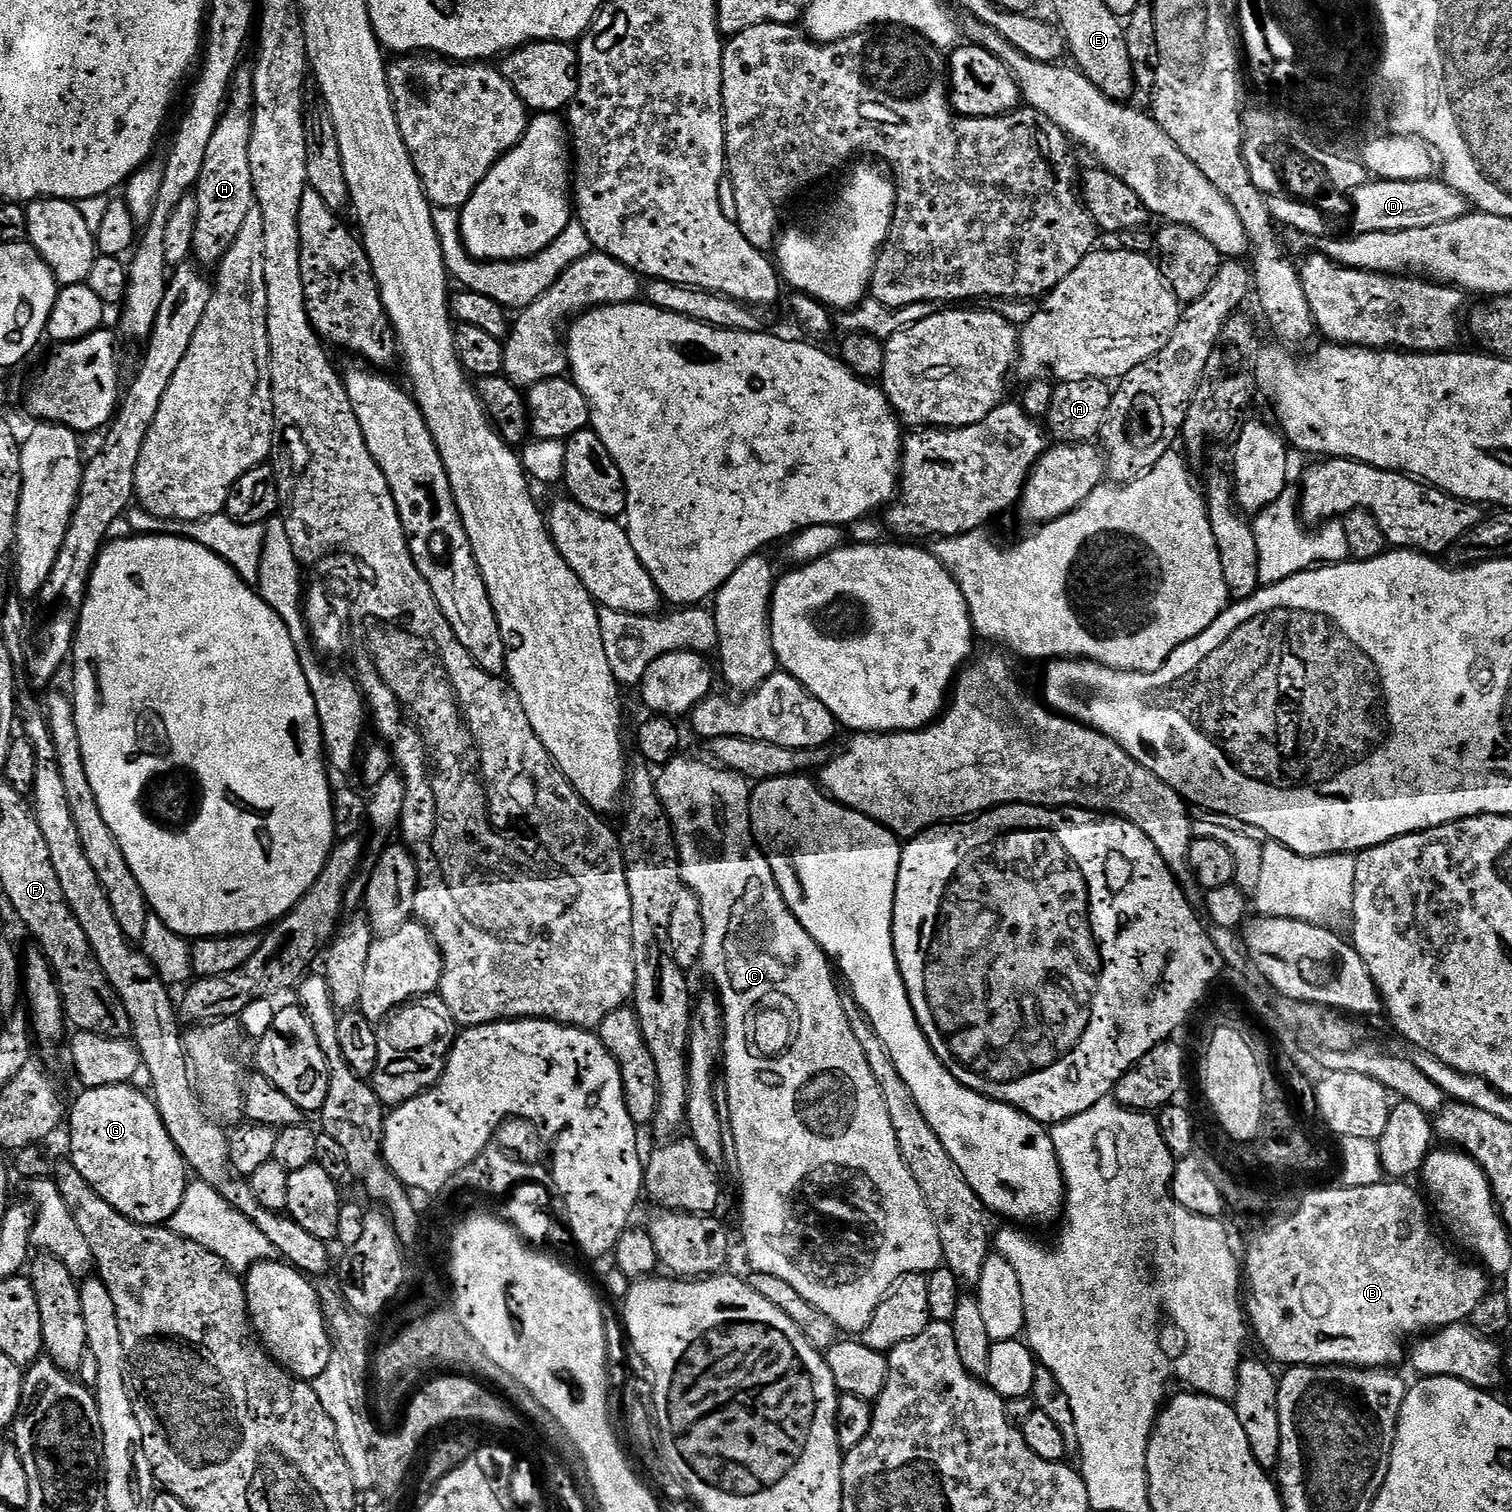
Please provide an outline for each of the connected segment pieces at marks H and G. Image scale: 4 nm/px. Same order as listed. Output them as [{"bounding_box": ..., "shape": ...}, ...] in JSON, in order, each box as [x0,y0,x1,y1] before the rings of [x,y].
[{"bounding_box":[192,66,256,268],"shape":[[[241,66],[237,68],[236,75],[232,77],[232,87],[228,93],[228,103],[225,104],[224,113],[221,114],[218,126],[210,138],[210,146],[206,146],[206,162],[202,162],[202,174],[199,175],[199,181],[196,183],[196,187],[194,189],[194,195],[196,201],[198,202],[198,221],[195,222],[192,256],[193,259],[204,268],[207,268],[206,266],[212,266],[212,268],[217,267],[219,263],[224,260],[225,254],[229,252],[230,248],[234,244],[234,240],[236,240],[238,236],[243,221],[247,217],[250,210],[255,207],[255,196],[253,194],[253,174],[250,173],[250,138],[252,137],[252,114],[256,102],[254,94],[252,93],[252,76],[253,69],[251,67],[247,68],[247,66]]]},{"bounding_box":[66,1084,190,1226],"shape":[[[132,1084],[84,1088],[73,1104],[71,1101],[66,1132],[68,1128],[71,1162],[93,1190],[135,1224],[160,1226],[171,1221],[182,1206],[190,1176],[166,1134],[155,1099],[144,1092]]]}]

